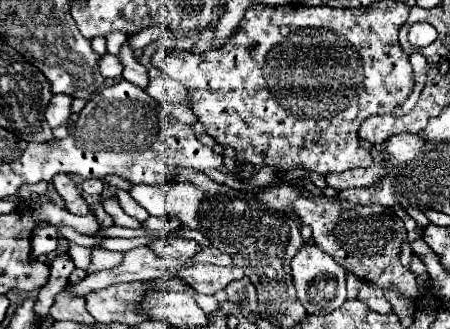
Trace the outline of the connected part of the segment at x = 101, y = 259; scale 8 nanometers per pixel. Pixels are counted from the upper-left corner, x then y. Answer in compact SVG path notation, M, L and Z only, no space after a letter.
M92 248L92 254L90 254L90 266L86 268L86 274L94 274L94 272L100 272L100 270L108 270L108 268L114 268L122 262L122 252L110 252L110 250L104 250L104 248Z

